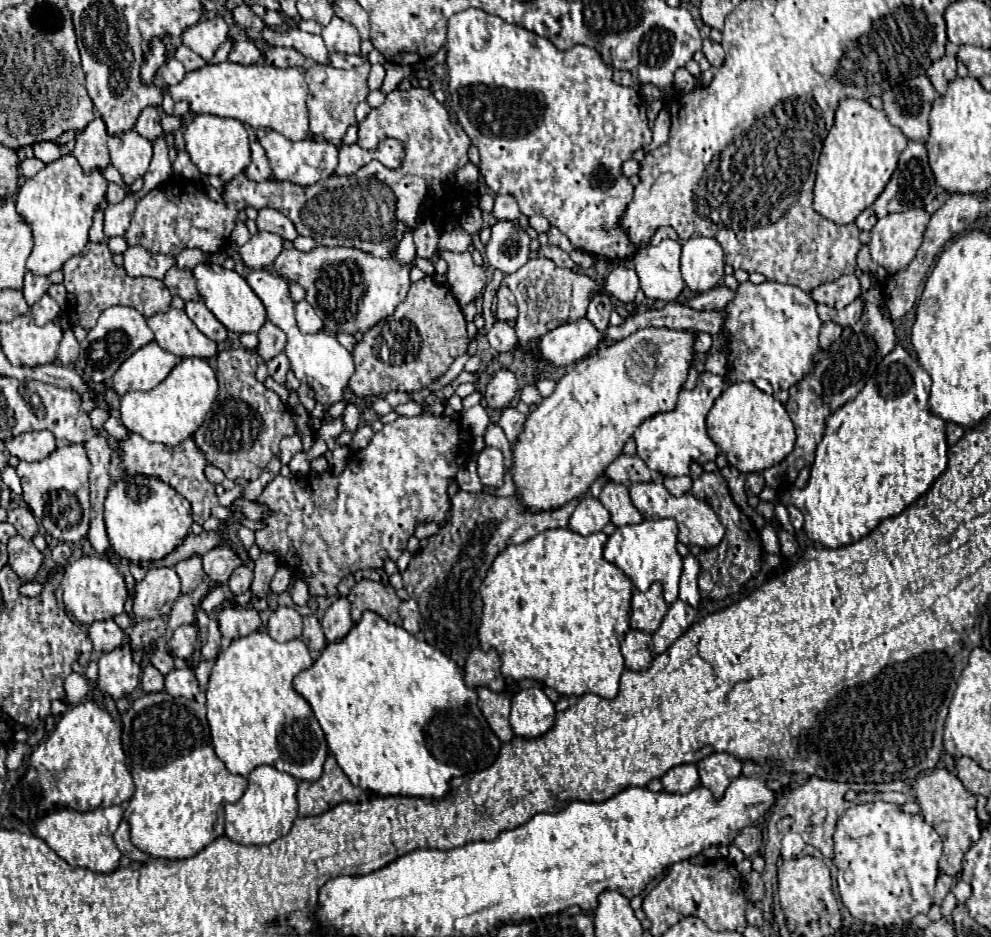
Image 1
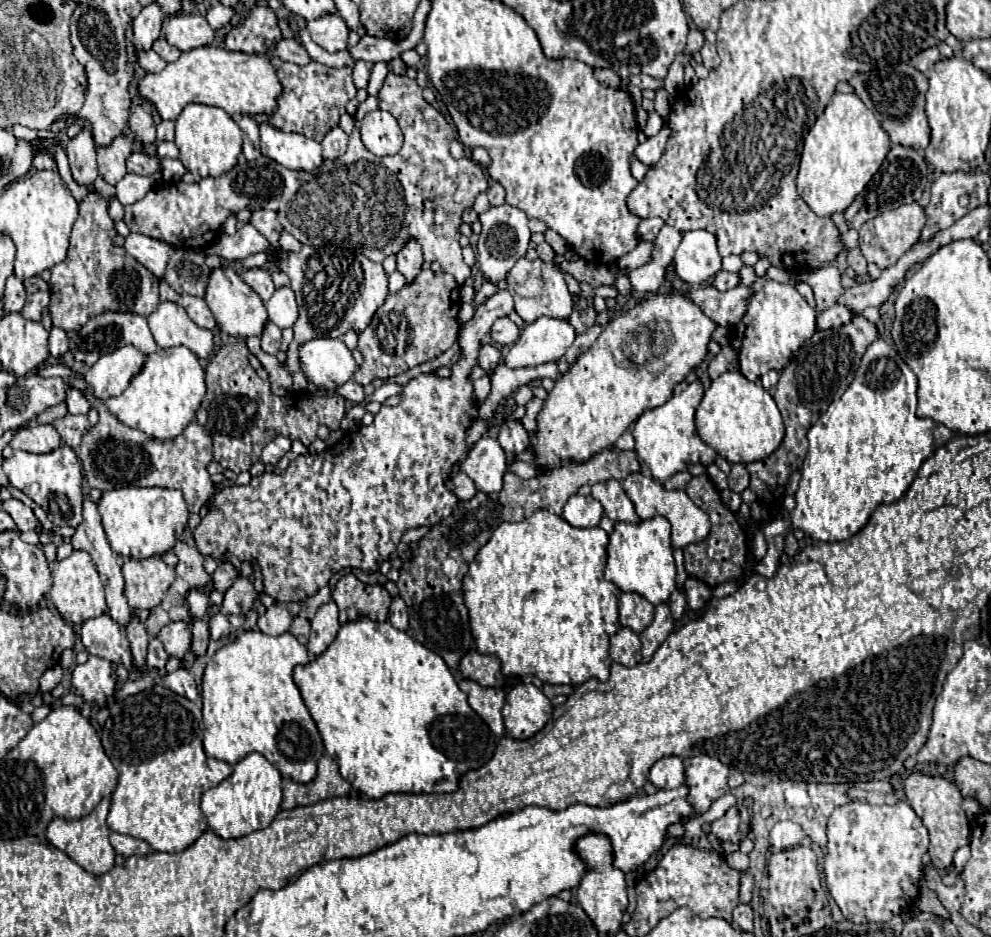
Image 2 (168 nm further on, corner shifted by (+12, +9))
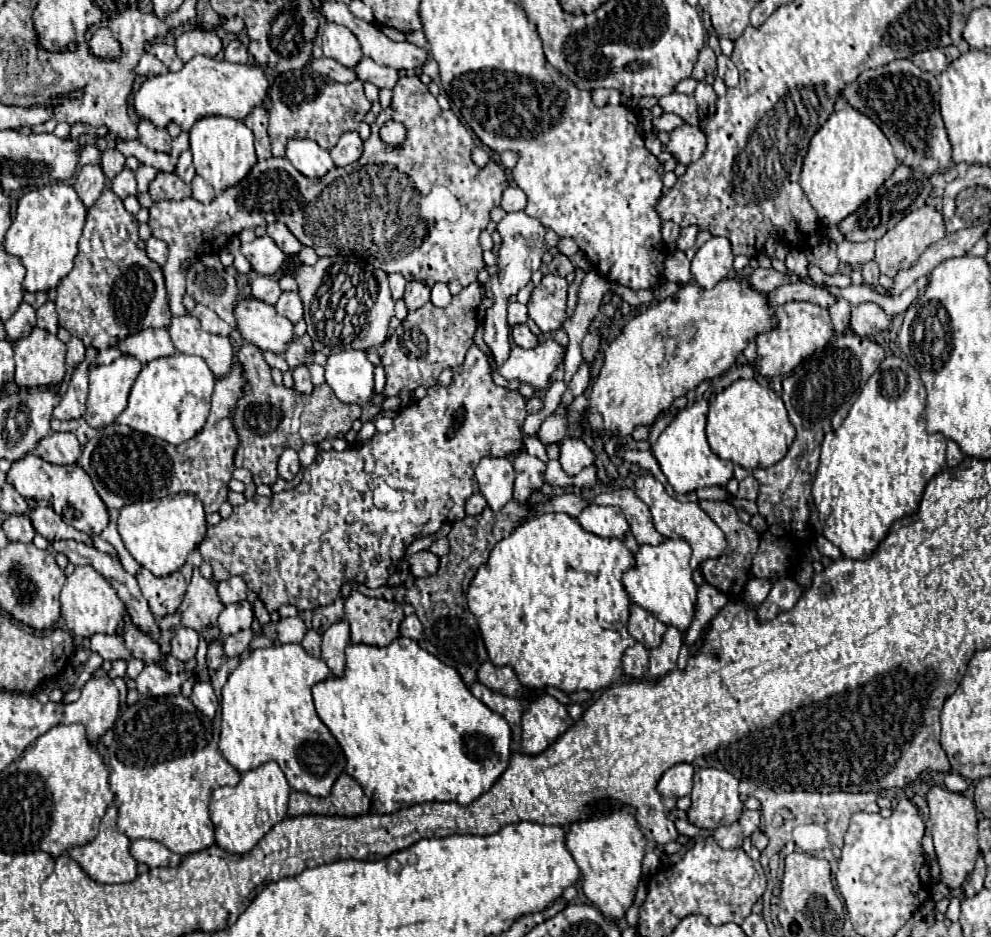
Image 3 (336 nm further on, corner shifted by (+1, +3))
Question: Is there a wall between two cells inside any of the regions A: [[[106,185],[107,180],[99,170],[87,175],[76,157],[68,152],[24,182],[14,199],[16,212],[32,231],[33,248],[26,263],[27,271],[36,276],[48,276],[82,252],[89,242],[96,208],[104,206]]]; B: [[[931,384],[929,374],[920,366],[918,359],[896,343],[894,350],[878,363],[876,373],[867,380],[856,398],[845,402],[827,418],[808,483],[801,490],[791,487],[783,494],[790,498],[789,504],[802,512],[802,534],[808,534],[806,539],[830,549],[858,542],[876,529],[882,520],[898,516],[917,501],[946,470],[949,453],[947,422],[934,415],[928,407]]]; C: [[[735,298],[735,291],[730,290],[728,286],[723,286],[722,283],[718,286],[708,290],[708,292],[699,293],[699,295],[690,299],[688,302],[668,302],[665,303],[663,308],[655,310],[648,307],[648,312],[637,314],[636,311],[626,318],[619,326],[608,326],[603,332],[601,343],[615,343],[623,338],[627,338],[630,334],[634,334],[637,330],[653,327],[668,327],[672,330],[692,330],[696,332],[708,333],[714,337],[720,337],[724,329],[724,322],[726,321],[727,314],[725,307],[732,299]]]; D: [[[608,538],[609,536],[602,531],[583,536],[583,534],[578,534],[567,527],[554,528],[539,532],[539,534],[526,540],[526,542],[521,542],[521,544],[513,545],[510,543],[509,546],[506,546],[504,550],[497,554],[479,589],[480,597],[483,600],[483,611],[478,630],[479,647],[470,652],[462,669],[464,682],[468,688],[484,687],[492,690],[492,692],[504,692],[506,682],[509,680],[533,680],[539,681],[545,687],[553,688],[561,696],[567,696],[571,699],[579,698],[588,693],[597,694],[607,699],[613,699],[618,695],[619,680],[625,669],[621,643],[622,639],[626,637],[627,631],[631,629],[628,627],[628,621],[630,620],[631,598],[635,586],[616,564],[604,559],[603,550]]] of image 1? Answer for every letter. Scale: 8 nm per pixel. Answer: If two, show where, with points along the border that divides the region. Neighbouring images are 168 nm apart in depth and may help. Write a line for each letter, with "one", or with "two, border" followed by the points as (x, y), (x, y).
A: one
B: one
C: two, border (687, 302), (695, 309), (724, 308)
D: two, border (478, 647), (485, 651), (491, 648), (497, 654), (500, 661), (500, 673), (506, 681)

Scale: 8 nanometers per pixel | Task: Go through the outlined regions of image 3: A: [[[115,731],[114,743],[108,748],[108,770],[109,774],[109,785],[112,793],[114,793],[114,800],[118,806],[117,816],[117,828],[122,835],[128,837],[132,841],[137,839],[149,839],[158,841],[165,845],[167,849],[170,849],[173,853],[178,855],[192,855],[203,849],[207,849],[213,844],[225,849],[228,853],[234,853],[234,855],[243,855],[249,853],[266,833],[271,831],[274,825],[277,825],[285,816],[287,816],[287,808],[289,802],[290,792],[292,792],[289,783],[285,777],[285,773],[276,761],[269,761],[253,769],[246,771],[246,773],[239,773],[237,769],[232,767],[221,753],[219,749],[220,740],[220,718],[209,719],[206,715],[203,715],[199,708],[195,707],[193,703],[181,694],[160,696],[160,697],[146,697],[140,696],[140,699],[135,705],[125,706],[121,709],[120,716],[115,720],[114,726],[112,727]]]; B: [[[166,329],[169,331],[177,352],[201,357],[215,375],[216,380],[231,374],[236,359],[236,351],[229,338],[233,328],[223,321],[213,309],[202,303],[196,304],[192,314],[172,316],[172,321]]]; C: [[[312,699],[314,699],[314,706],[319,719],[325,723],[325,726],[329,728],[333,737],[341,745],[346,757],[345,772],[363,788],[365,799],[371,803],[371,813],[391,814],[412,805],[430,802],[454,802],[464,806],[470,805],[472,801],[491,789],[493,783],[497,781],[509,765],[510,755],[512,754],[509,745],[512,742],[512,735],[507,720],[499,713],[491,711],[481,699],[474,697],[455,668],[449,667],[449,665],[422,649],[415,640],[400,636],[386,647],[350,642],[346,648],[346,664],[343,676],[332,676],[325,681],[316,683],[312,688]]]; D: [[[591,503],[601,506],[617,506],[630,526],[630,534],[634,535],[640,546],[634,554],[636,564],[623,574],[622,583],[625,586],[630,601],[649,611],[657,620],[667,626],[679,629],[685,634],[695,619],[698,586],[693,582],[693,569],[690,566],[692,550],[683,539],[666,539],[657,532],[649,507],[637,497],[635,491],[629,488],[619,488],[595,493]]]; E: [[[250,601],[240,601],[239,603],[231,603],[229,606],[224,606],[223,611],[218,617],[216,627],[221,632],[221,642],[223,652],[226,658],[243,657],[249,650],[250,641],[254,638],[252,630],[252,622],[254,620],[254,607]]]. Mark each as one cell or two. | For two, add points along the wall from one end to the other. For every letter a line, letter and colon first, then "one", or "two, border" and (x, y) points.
A: two, border (242, 773), (233, 786), (219, 786), (210, 796), (207, 806), (215, 843)
B: two, border (191, 315), (198, 320), (199, 325), (204, 330), (228, 336)
C: one
D: two, border (665, 538), (660, 543), (654, 545), (645, 543), (639, 545)
E: two, border (249, 628), (243, 628), (221, 638)

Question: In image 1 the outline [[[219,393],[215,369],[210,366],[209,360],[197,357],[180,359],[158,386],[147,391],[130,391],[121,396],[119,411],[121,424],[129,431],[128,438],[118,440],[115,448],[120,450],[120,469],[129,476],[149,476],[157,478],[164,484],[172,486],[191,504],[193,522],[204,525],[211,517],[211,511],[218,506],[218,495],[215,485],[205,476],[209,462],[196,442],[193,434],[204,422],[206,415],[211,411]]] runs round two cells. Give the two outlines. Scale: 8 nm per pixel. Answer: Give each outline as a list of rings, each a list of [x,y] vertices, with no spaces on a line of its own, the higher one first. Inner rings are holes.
[[[197,357],[180,359],[180,362],[172,368],[158,386],[147,391],[130,391],[121,396],[119,411],[121,424],[127,428],[129,433],[140,434],[148,442],[166,444],[174,447],[180,445],[186,439],[193,437],[196,430],[204,422],[206,415],[211,411],[219,393],[219,387],[215,369],[210,366],[209,360]]]
[[[129,433],[128,438],[118,440],[116,449],[120,450],[120,469],[129,476],[149,476],[157,478],[164,484],[172,486],[191,504],[193,522],[204,525],[211,517],[211,511],[218,506],[218,495],[215,485],[211,484],[205,476],[206,466],[209,462],[193,437],[181,442],[180,445],[170,447],[166,444],[153,443],[145,440],[140,434]]]

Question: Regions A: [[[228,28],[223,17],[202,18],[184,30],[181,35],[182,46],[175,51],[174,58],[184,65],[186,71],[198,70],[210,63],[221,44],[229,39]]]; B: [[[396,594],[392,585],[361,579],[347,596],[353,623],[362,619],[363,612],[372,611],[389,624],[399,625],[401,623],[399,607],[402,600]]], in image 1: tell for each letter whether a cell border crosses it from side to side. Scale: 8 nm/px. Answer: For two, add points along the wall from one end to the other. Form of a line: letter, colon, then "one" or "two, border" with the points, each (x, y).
A: two, border (182, 45), (194, 51), (206, 63)
B: one

